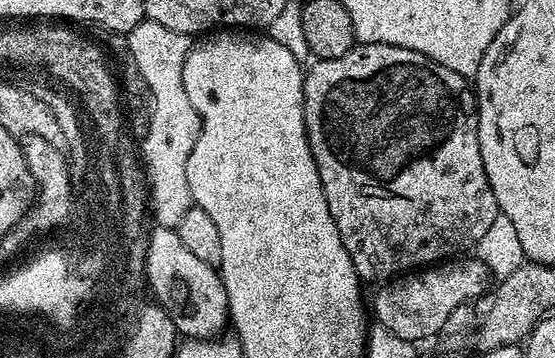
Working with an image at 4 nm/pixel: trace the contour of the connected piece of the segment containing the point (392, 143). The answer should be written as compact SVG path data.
M358 44L344 58L332 58L311 63L305 73L304 86L304 126L308 146L312 150L312 158L316 162L316 170L320 174L320 182L324 186L324 198L328 202L328 210L332 210L332 218L336 222L336 230L340 230L340 242L344 242L344 250L348 250L348 258L352 258L352 266L356 266L358 279L363 282L378 280L385 282L399 274L427 267L431 264L445 262L451 258L461 257L469 250L477 249L480 238L488 226L492 226L492 218L499 216L496 194L492 194L492 186L488 182L488 174L484 170L484 158L480 158L480 138L478 137L478 101L475 89L467 77L456 74L456 70L448 70L448 66L440 66L424 54L416 50L404 50L400 46L387 44Z

